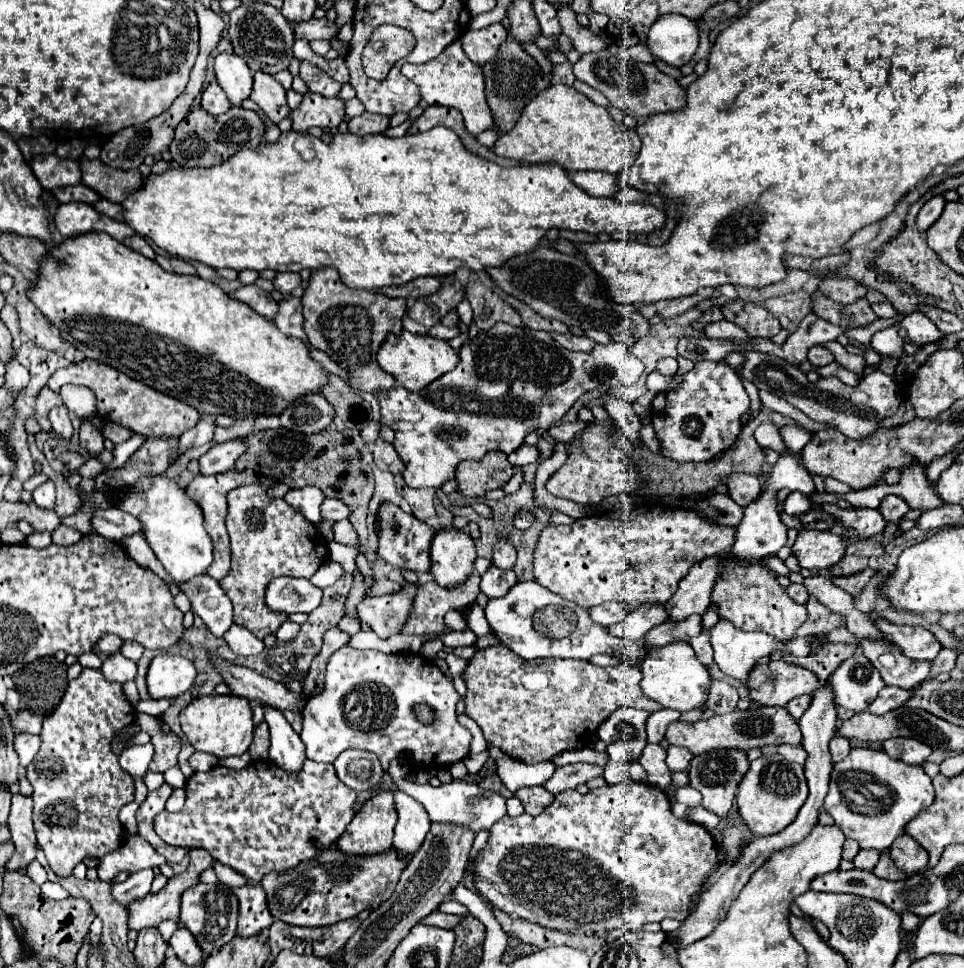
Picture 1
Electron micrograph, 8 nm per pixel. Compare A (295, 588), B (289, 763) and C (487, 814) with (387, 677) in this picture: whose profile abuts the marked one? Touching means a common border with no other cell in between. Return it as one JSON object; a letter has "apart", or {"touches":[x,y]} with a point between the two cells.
{"A":"apart","B":{"touches":[303,745]},"C":{"touches":[400,760]}}

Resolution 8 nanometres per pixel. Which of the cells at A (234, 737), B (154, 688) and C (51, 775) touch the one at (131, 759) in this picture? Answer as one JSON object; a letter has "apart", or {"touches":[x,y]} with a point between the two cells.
{"A":"apart","B":"apart","C":{"touches":[124,769]}}

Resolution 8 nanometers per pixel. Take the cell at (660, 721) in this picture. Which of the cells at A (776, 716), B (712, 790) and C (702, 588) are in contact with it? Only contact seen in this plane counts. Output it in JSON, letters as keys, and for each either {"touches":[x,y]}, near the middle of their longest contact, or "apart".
{"A":{"touches":[667,727]},"B":"apart","C":"apart"}

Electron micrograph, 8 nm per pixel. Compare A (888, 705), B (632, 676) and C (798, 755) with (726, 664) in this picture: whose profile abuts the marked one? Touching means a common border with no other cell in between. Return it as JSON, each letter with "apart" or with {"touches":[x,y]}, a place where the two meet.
{"A":"apart","B":"apart","C":"apart"}

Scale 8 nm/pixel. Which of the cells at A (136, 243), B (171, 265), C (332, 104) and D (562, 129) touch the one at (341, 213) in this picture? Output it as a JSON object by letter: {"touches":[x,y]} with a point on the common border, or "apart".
{"A":{"touches":[144,237]},"B":{"touches":[178,257]},"C":{"touches":[299,131]},"D":{"touches":[546,163]}}

